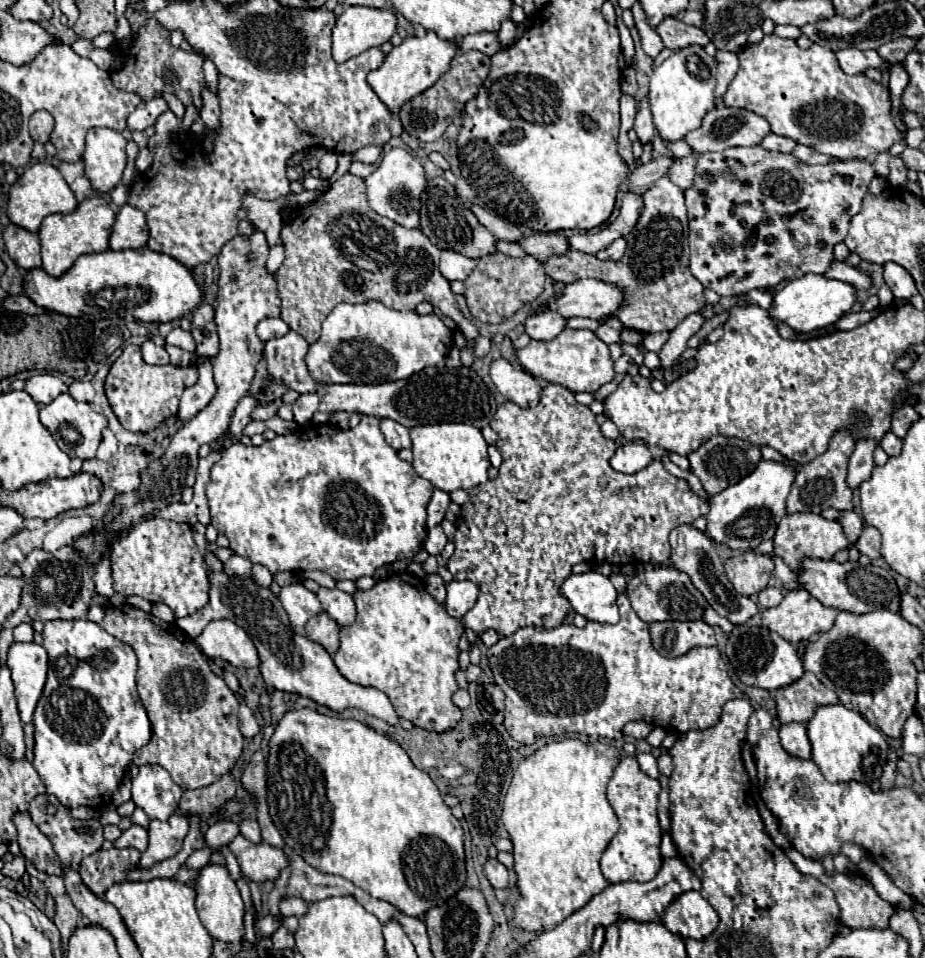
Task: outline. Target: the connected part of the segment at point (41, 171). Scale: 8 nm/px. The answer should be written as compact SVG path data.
M33 162L25 168L25 172L17 178L17 182L9 190L9 204L7 204L7 216L13 224L37 232L41 226L41 220L55 212L73 212L77 208L75 194L67 186L61 172L51 166L49 162Z

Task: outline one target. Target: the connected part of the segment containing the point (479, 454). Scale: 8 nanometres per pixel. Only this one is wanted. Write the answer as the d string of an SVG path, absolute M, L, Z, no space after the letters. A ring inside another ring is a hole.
M435 424L435 426L415 426L411 430L413 440L413 468L415 472L429 480L435 488L443 492L453 492L457 488L469 490L487 480L487 470L491 468L487 442L481 430L469 424Z

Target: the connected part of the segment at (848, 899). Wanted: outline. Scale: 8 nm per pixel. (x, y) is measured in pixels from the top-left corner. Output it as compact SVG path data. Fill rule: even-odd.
M787 848L785 854L789 856L789 860L795 864L795 868L801 874L815 876L817 880L821 880L825 886L829 886L835 892L835 900L837 900L837 904L841 908L839 918L841 918L841 922L845 926L849 926L849 928L885 928L887 926L889 916L895 912L895 908L889 902L885 902L885 900L879 898L879 894L875 892L875 888L871 886L871 882L867 878L863 878L861 874L833 874L833 876L827 876L823 872L821 862L803 858L795 848Z

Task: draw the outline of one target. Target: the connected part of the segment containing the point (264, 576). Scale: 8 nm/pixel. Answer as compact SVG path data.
M253 564L253 580L259 586L265 586L267 588L273 582L273 576L271 576L271 572L263 564Z

